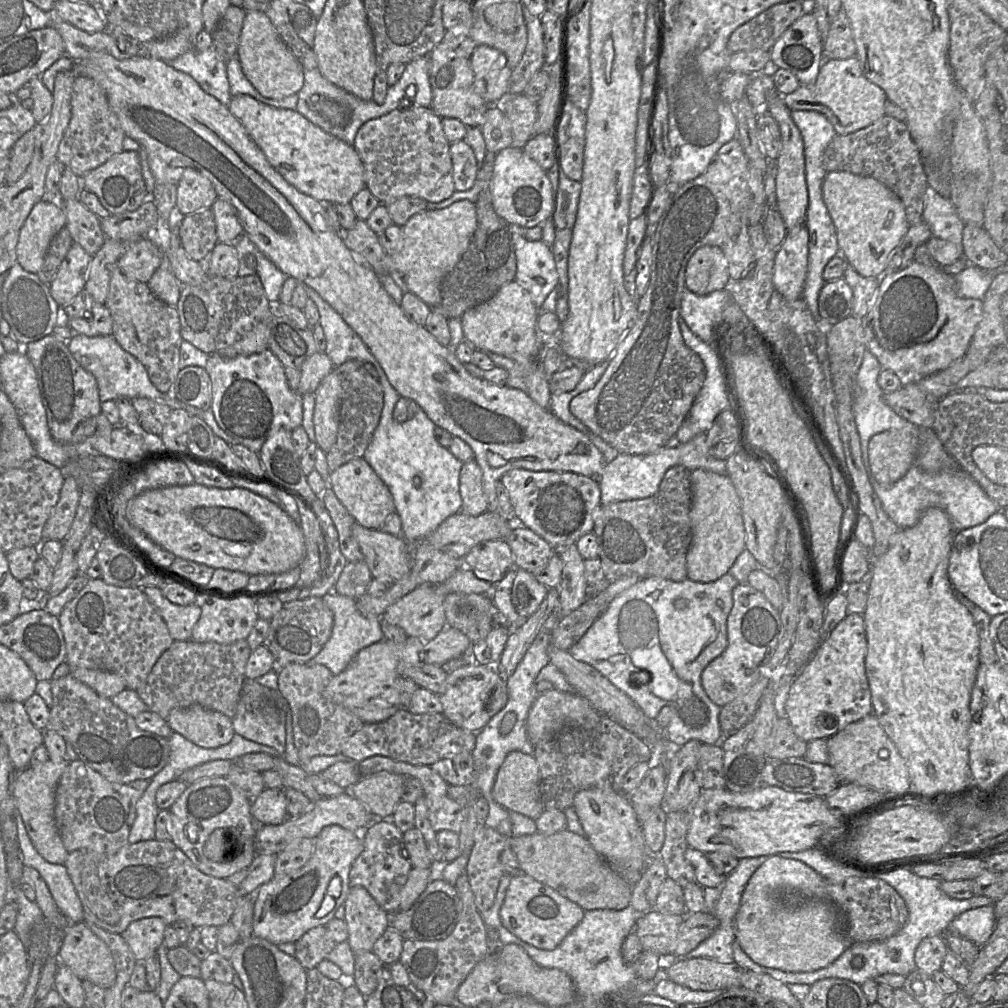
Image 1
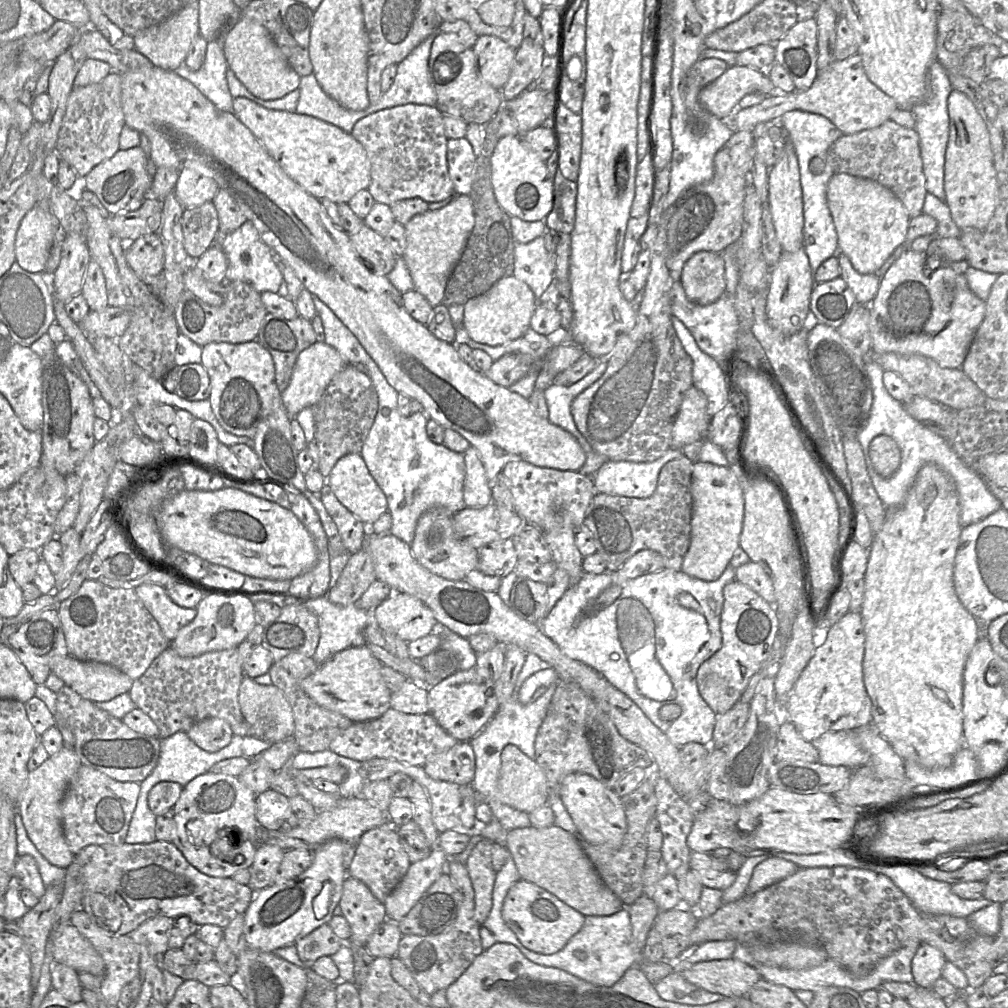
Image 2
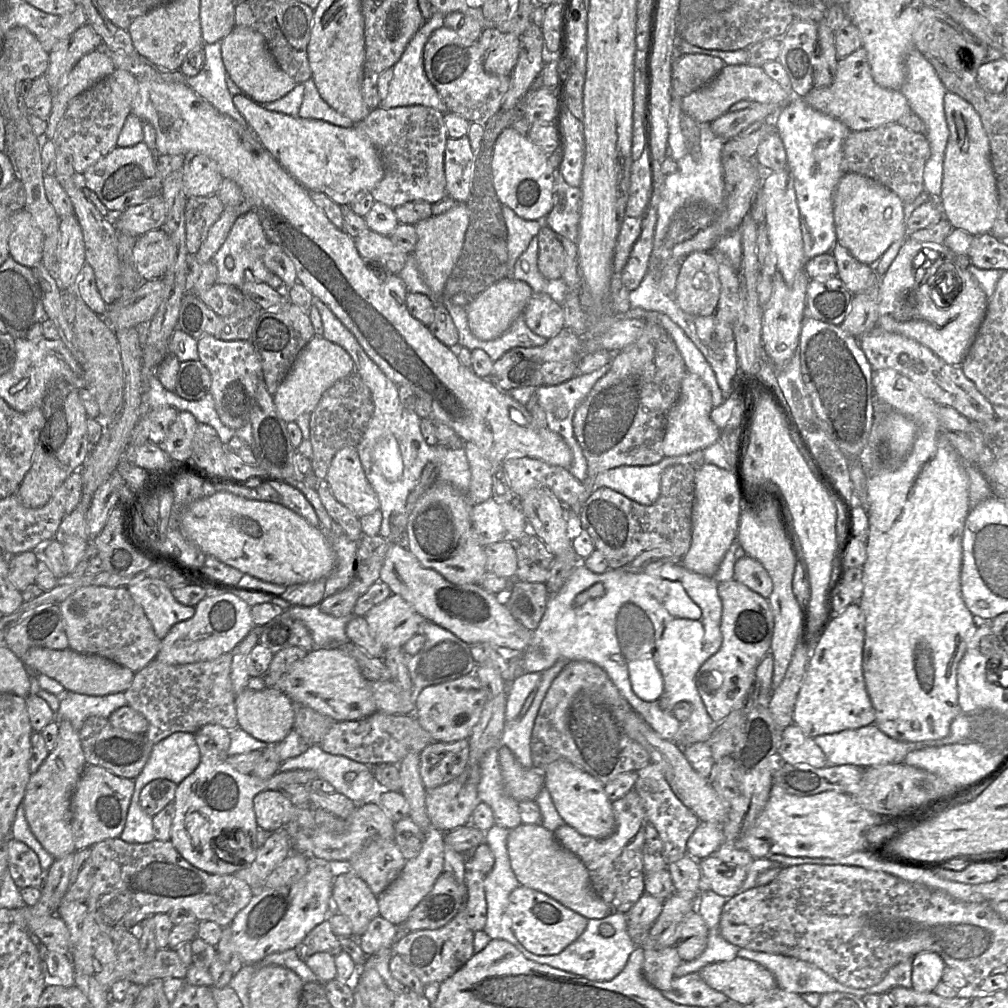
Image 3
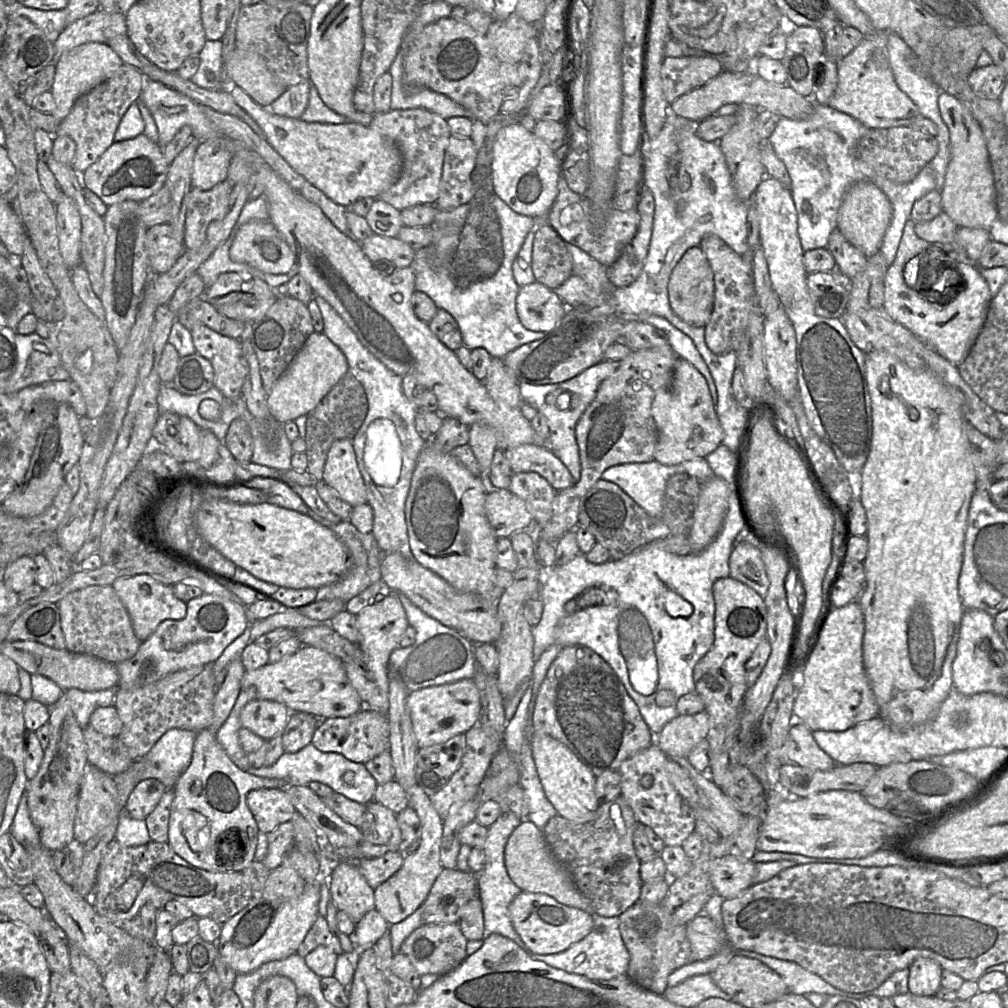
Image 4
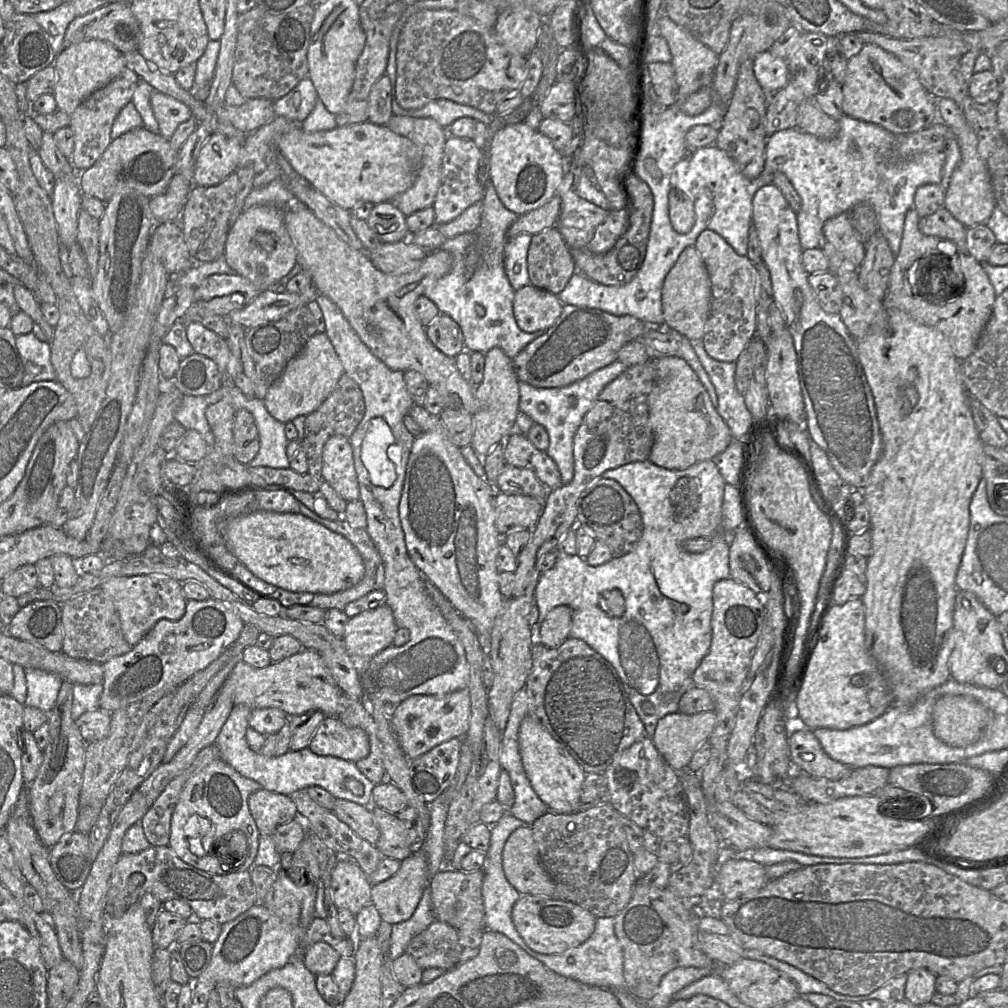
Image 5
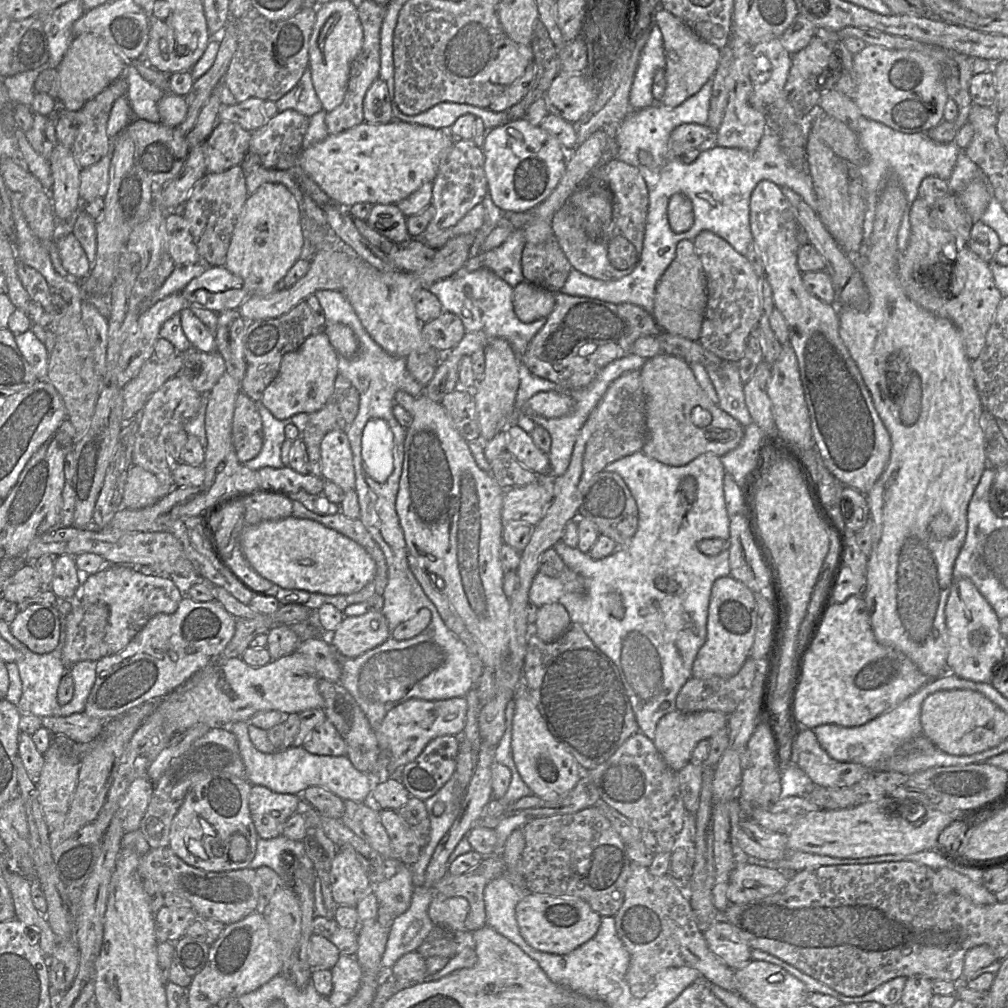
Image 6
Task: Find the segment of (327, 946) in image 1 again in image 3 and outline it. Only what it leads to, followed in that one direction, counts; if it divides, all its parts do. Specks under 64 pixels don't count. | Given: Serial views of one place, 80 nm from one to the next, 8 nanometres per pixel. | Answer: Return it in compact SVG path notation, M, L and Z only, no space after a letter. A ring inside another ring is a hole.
M328 920L313 928L294 949L304 962L315 953L327 952L336 956L343 951L338 936L333 933Z

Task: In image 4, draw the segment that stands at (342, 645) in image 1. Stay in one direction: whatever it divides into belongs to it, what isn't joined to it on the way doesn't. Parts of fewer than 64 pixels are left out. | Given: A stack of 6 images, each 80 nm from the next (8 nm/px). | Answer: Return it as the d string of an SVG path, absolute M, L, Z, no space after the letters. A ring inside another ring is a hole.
M284 608L277 614L265 619L252 621L250 624L251 642L255 642L260 636L277 628L302 630L304 628L322 625L328 622L320 622L310 619L299 612L297 608Z

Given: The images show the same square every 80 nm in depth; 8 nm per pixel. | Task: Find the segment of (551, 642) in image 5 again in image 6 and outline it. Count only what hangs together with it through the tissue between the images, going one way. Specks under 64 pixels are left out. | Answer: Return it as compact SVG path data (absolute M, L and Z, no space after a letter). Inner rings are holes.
M552 603L537 609L533 630L541 641L552 643L562 637L571 625L572 622L565 607Z

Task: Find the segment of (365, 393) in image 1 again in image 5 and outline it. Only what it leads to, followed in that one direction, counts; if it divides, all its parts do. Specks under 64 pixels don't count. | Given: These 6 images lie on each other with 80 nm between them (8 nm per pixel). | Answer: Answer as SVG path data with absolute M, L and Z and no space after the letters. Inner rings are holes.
M343 374L331 394L318 409L308 414L305 419L302 446L305 449L308 473L319 481L322 478L322 453L326 441L332 436L349 438L361 422L365 414L365 402L359 385L347 375Z

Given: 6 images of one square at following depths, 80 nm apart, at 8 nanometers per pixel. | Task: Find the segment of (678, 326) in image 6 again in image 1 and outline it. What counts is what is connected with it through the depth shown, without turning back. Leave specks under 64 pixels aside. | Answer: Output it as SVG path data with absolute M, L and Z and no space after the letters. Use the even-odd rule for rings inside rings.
M706 245L690 257L685 271L685 285L697 295L728 289L730 276L727 259L718 246Z

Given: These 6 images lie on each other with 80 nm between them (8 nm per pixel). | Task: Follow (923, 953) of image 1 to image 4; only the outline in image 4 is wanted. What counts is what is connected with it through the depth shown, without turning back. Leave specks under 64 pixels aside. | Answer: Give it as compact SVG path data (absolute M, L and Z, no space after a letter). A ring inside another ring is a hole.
M917 958L908 968L909 992L917 996L934 996L941 986L941 966L930 958Z

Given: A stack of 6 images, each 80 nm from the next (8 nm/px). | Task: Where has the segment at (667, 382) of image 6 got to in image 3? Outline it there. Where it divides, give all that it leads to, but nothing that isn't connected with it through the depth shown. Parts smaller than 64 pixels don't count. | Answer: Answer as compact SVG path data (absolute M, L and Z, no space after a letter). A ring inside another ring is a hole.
M686 372L682 380L679 399L667 413L663 442L664 456L688 455L695 451L703 451L717 442L721 431L711 419L713 409L711 392L705 382L697 374Z

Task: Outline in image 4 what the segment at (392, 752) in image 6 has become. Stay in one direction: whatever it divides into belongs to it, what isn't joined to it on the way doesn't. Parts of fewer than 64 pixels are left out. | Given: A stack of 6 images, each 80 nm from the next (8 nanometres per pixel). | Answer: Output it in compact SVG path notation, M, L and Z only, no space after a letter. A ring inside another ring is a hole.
M473 678L411 692L407 705L419 749L445 743L460 734L465 735L479 722L481 711L480 693Z

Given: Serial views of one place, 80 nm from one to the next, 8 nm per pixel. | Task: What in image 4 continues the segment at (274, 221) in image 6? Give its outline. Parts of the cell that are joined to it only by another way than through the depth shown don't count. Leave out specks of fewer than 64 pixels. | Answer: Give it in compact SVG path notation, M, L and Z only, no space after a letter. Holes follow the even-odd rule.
M269 220L242 225L230 247L233 262L245 263L264 273L281 275L296 265L296 256Z

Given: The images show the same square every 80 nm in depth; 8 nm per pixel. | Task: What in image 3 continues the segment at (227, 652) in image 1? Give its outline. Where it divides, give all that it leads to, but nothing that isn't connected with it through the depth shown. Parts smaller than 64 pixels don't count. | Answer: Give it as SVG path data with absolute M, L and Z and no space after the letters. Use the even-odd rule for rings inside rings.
M232 653L217 659L183 665L169 665L156 659L135 673L130 687L124 692L127 706L142 714L148 722L145 738L154 746L175 732L195 734L207 724L218 724L232 731L239 727L235 706L236 695L231 681Z

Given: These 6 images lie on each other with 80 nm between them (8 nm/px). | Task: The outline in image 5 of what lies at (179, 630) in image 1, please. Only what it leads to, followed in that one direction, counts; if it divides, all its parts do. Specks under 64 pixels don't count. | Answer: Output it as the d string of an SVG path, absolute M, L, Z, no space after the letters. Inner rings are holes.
M164 574L111 577L100 588L112 599L124 639L131 646L136 645L160 619L177 621L185 614L182 583Z

